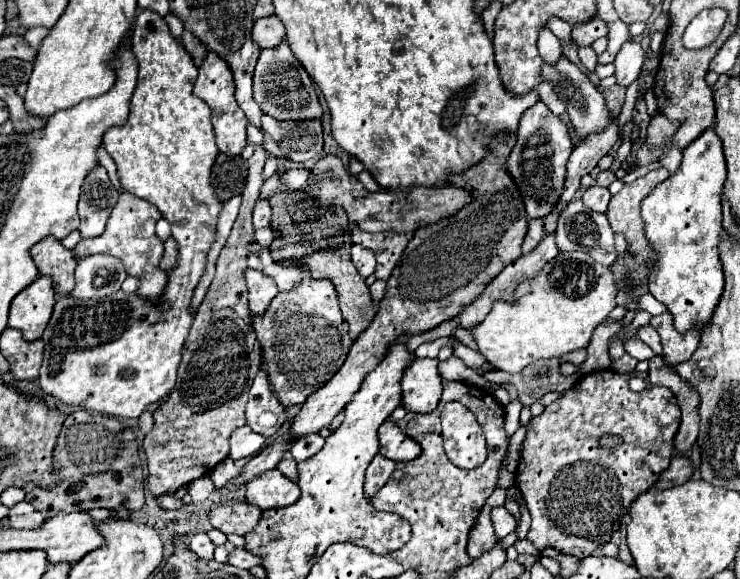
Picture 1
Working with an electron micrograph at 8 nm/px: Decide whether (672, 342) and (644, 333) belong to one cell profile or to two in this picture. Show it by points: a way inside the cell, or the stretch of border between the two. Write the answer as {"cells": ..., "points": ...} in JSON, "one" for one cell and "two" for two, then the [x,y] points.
{"cells":"two","points":[[649,323],[659,333],[661,344],[664,350],[664,355],[662,356]]}

